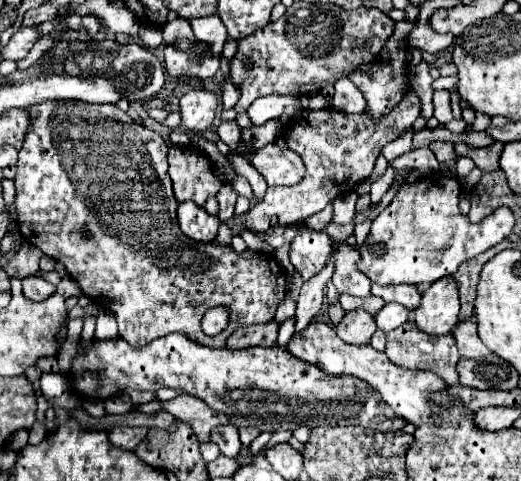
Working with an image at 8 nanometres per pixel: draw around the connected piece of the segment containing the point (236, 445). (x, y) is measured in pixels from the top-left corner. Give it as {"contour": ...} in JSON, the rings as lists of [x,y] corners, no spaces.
{"contour":[[[228,424],[226,428],[214,428],[212,442],[218,444],[220,452],[224,456],[230,456],[230,458],[236,458],[240,448],[242,448],[242,442],[238,438],[238,430],[232,424]]]}

